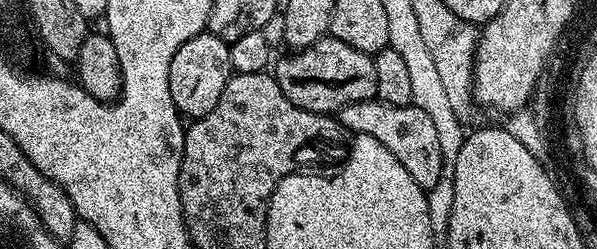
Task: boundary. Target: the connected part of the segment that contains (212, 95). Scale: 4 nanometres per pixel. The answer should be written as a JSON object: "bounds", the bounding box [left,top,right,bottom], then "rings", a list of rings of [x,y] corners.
{"bounds":[170,30,233,118],"rings":[[[207,30],[178,46],[174,62],[170,62],[170,98],[174,98],[176,111],[184,118],[210,114],[226,90],[226,82],[233,75],[228,43]]]}

